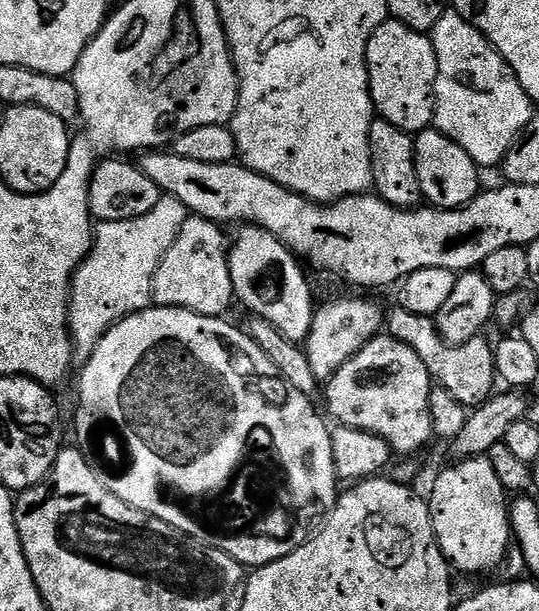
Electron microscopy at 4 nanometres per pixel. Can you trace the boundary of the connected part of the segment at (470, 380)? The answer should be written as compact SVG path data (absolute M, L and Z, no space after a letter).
M395 307L388 313L388 333L400 343L408 343L420 355L424 367L428 367L431 382L438 385L454 401L462 405L477 407L489 401L495 392L496 374L494 372L494 350L485 336L468 339L468 343L450 345L434 326L434 317L412 315L412 311Z

